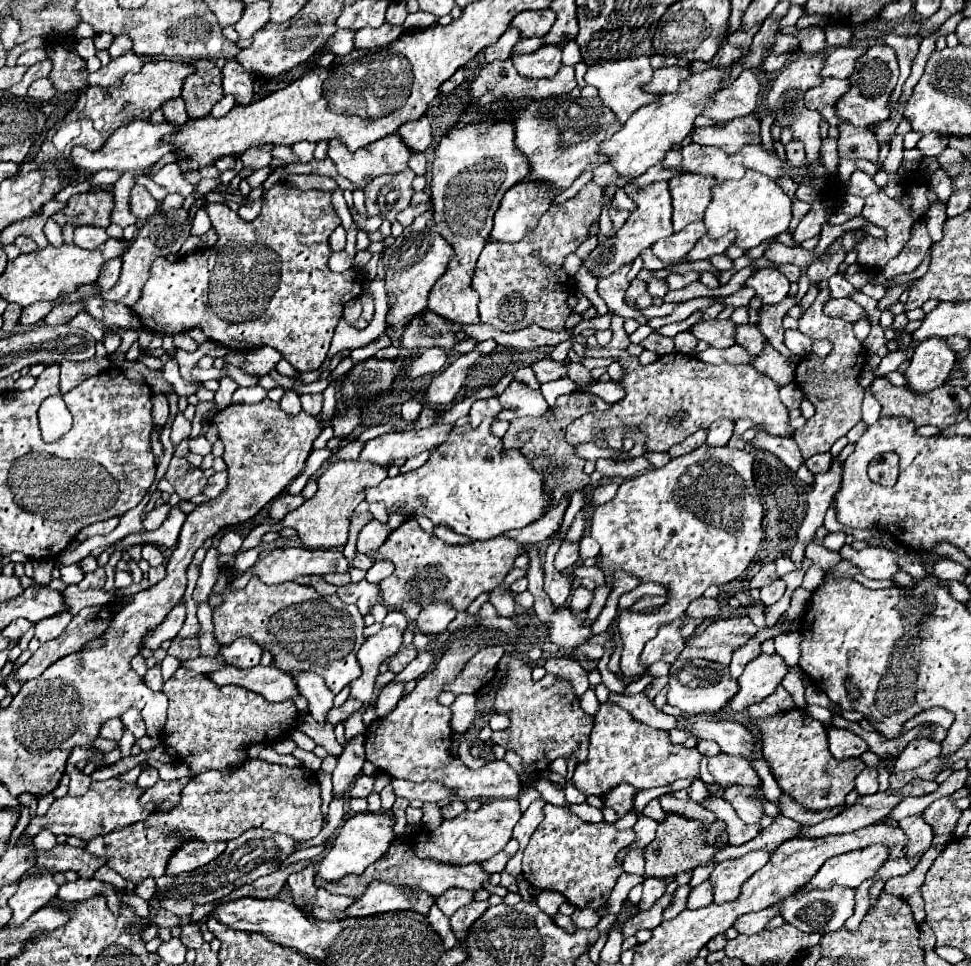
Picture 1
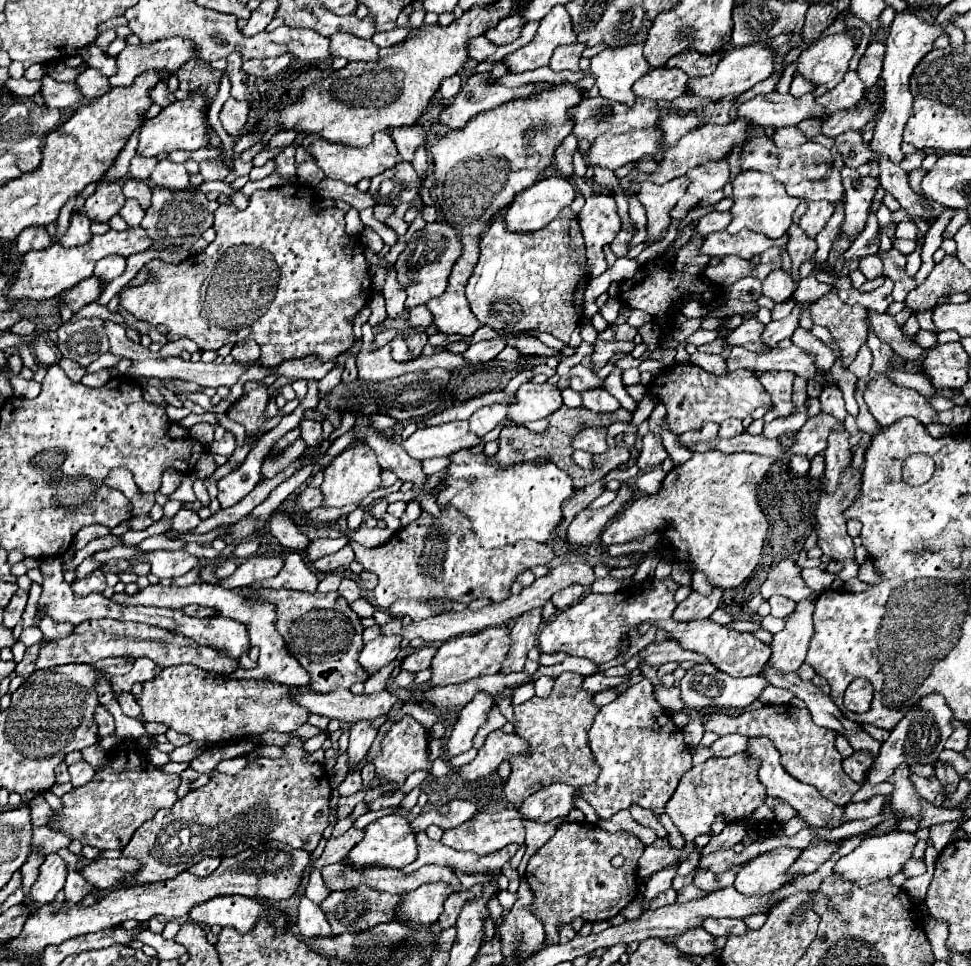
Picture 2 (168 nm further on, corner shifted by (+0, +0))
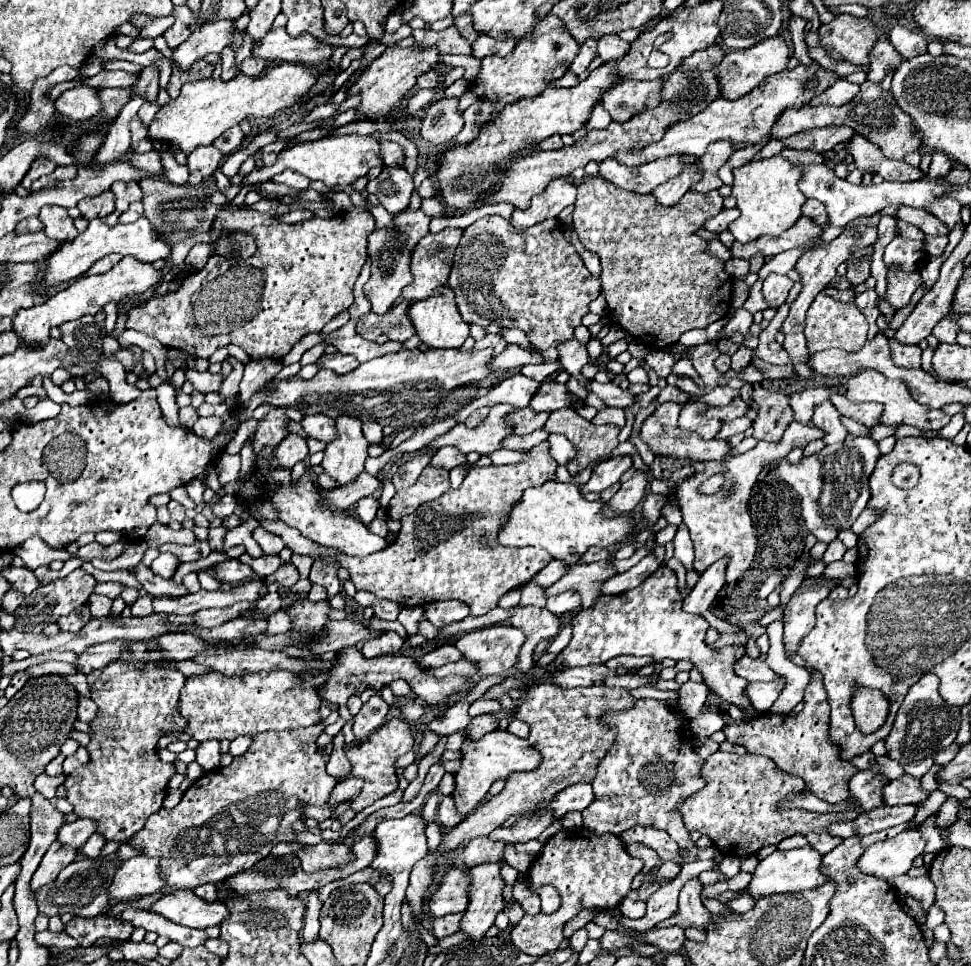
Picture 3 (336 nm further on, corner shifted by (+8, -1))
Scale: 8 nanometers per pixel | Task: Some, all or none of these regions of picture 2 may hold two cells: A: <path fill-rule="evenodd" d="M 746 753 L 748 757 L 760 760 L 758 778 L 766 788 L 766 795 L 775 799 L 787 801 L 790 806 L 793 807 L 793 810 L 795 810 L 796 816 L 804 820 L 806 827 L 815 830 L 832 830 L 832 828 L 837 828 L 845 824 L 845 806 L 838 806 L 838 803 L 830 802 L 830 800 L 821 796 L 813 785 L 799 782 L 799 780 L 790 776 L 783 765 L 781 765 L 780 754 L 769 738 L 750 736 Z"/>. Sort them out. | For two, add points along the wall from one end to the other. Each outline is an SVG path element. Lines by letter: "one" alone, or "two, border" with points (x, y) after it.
A: one

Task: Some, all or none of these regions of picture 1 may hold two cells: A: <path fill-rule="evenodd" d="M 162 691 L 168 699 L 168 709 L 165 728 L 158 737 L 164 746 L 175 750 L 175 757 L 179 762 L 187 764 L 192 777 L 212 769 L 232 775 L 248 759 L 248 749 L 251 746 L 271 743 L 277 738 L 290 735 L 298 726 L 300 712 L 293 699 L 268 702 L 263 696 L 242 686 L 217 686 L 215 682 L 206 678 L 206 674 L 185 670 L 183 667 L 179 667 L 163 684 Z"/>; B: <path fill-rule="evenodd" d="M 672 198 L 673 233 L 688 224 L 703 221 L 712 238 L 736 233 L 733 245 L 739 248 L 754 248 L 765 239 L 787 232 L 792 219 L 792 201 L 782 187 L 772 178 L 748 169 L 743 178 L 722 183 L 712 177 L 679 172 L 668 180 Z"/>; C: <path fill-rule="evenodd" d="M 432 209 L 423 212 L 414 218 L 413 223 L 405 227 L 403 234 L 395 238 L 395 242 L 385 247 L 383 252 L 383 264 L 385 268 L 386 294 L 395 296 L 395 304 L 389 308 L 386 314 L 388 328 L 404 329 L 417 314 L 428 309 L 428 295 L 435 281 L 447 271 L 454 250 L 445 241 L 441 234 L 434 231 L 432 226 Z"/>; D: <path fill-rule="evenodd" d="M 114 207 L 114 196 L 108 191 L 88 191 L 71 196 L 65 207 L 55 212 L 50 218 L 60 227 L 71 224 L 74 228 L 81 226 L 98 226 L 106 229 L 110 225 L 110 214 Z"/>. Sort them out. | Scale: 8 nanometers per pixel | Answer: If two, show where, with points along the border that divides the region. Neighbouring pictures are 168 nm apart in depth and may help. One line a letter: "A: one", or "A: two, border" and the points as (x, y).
A: one
B: two, border (718, 183), (711, 190), (711, 199), (704, 209), (702, 220)
C: one
D: one

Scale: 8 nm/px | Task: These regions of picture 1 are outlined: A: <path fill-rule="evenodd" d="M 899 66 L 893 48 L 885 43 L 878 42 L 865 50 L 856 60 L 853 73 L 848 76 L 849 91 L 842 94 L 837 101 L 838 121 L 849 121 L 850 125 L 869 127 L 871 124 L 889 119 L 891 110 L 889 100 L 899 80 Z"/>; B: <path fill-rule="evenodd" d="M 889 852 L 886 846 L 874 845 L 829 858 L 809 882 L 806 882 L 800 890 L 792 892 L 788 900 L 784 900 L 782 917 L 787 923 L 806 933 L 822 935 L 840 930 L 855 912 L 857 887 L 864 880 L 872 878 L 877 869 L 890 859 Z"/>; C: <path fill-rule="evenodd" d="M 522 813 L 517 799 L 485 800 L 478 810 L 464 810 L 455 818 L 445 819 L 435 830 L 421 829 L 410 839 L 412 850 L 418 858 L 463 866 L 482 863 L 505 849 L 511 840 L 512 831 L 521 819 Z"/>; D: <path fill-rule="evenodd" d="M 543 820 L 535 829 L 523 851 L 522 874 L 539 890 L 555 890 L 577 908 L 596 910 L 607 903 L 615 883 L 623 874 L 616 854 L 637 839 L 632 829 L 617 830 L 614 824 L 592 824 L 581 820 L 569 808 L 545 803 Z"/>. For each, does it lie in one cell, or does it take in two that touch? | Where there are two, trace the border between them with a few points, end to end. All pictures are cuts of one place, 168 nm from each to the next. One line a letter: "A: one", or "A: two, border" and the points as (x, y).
A: one
B: two, border (856, 889), (837, 884), (824, 889), (814, 888), (790, 898)
C: one
D: one

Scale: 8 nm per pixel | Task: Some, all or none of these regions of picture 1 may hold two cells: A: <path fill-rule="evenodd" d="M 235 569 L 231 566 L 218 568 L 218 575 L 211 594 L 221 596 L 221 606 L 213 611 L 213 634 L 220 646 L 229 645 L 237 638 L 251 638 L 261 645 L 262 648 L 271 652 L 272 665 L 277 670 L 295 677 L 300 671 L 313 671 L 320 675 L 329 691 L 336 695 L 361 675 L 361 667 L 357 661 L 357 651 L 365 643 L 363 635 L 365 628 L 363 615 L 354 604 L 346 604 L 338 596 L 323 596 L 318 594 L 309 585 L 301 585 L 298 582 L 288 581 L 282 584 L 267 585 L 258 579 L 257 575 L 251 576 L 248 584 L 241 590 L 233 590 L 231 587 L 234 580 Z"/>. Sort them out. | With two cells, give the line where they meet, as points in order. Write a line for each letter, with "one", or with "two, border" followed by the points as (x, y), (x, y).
A: one

